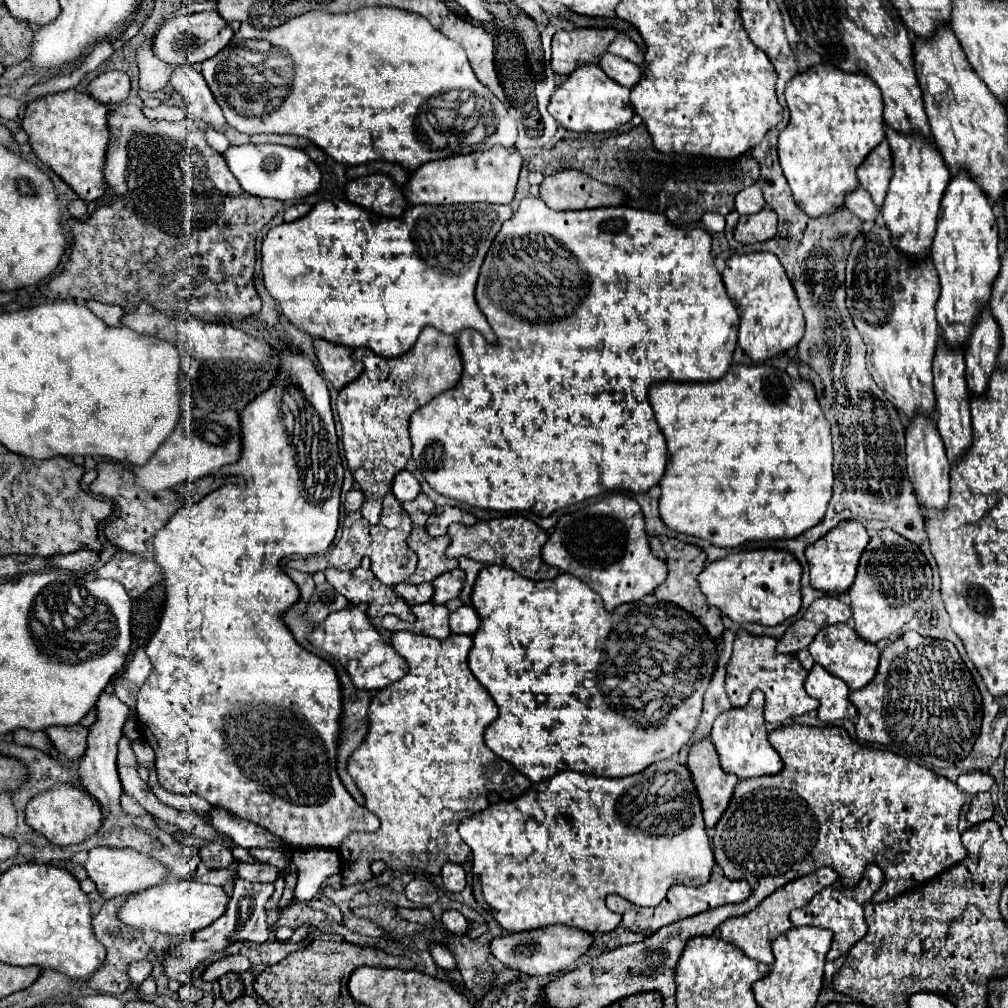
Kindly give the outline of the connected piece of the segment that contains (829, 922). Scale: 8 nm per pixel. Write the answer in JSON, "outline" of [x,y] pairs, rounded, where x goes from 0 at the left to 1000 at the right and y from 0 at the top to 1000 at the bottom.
{"outline":[[[861,857],[855,873],[847,881],[827,881],[821,879],[812,885],[800,899],[788,903],[784,907],[786,917],[800,917],[800,919],[813,919],[827,925],[827,938],[821,944],[821,952],[829,952],[831,948],[839,946],[853,931],[859,929],[859,915],[857,915],[857,897],[865,891],[865,887],[875,879],[877,867],[869,857]]]}

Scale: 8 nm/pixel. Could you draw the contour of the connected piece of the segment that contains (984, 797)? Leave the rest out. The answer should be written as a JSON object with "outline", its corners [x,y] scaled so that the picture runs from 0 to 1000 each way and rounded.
{"outline":[[[974,786],[974,788],[968,788],[964,792],[958,813],[960,813],[962,819],[968,819],[972,815],[984,813],[984,808],[986,808],[986,800],[984,800],[984,794],[982,794],[982,786]]]}

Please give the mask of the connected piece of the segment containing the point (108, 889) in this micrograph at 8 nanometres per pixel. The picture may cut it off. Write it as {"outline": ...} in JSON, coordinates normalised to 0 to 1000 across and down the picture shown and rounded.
{"outline":[[[91,841],[87,847],[87,853],[83,855],[83,861],[87,865],[87,871],[95,877],[97,887],[103,893],[121,889],[121,887],[133,887],[141,885],[149,879],[159,877],[165,871],[165,863],[161,857],[147,853],[145,847],[133,845],[133,843],[115,843],[115,841]]]}

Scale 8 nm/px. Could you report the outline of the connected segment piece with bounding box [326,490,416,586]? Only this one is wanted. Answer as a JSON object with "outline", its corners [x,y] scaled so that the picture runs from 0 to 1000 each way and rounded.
{"outline":[[[347,486],[341,494],[341,522],[339,522],[341,528],[339,528],[339,534],[325,546],[323,560],[335,565],[351,565],[357,562],[357,556],[365,552],[369,556],[369,567],[379,579],[393,581],[397,577],[403,577],[413,563],[413,550],[403,540],[403,534],[407,532],[407,524],[409,524],[407,512],[389,490],[381,494],[379,516],[373,522],[361,516],[357,502],[359,502],[357,486]]]}

